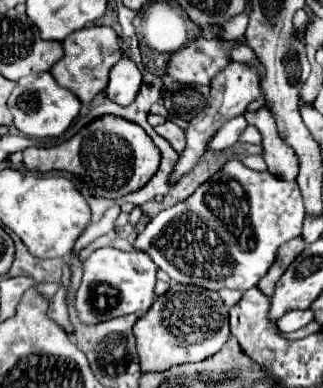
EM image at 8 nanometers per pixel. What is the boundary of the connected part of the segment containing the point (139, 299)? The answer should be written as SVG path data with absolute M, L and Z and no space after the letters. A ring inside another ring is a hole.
M114 247L96 249L84 263L84 277L80 285L80 319L88 325L100 323L112 317L124 317L130 313L144 315L154 297L154 283L158 265L140 251L118 251Z

